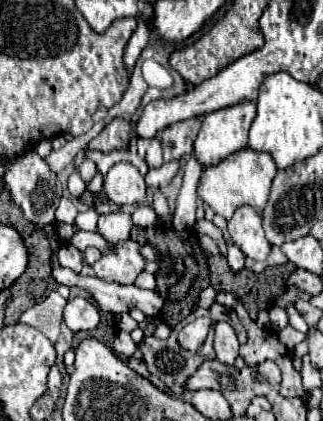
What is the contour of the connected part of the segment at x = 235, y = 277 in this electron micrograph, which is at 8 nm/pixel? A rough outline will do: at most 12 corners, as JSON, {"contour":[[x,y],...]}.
{"contour":[[221,255],[207,259],[210,284],[235,294],[251,317],[283,291],[295,269],[235,273]]}

